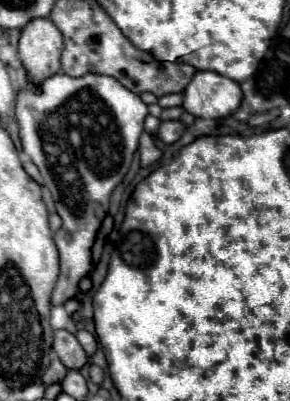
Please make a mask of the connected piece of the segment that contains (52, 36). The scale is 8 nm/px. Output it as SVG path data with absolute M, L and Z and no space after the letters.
M48 18L32 20L20 36L18 56L28 72L28 80L46 80L60 72L60 54L64 42L60 30Z

